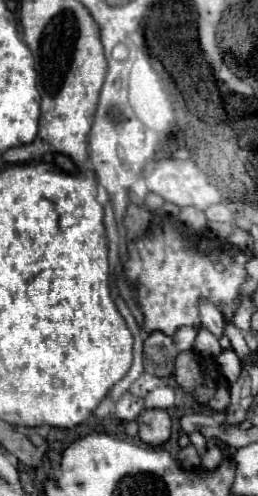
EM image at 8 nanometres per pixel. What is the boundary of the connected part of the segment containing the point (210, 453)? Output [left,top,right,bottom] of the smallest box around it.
[202,447,222,469]

